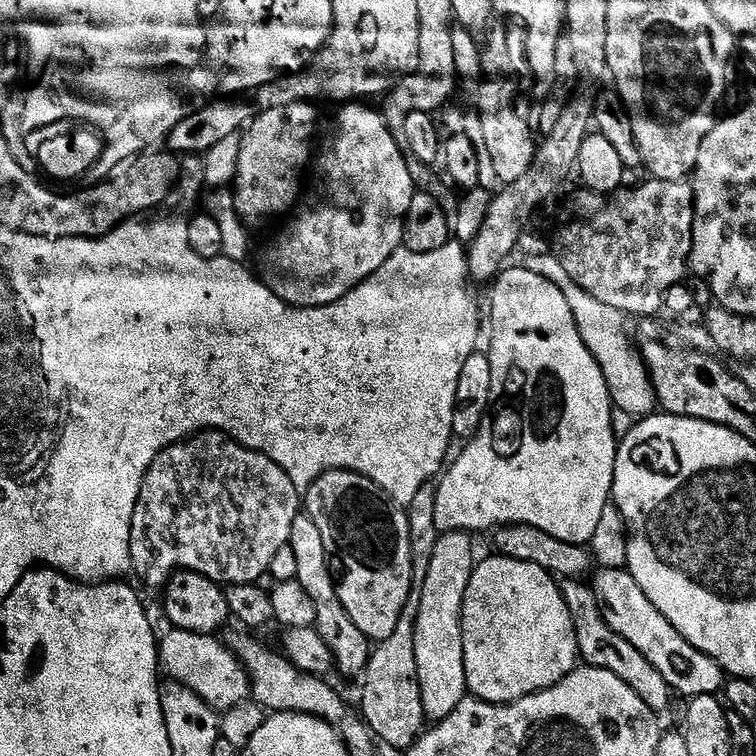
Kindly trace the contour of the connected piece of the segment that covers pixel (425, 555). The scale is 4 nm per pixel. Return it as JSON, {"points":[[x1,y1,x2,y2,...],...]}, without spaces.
{"points":[[431,483,422,486,422,490,418,490,418,494,412,496,411,504,407,505,412,547,412,589,406,606,398,618,398,626,394,626,394,634,390,634,390,638,379,641,373,647,372,655,368,658,368,669,364,671,362,677,364,697,360,700,359,711,362,713,364,723,381,745,389,744,390,747,401,750,411,748,426,728,422,690,418,686,418,662,414,658,414,638,422,582,426,582,426,570,430,570,430,558,434,554,434,546,442,535,436,529,434,522,435,502,436,484]]}

